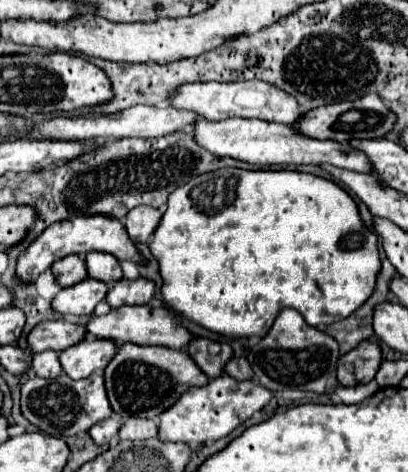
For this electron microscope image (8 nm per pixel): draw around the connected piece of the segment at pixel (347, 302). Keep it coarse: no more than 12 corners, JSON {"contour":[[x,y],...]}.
{"contour":[[222,167],[168,197],[168,309],[264,337],[376,289],[334,181]]}

